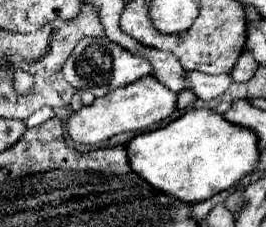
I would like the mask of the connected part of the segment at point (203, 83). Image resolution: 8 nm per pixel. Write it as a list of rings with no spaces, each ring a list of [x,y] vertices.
[[[185,71],[185,85],[193,85],[193,89],[189,89],[189,91],[193,91],[199,99],[209,101],[209,99],[215,99],[227,91],[227,87],[231,85],[231,77]]]

